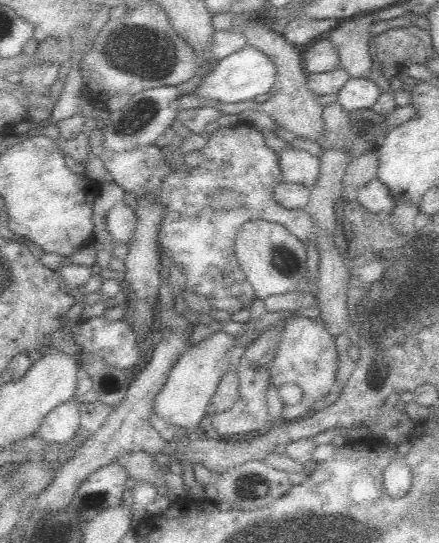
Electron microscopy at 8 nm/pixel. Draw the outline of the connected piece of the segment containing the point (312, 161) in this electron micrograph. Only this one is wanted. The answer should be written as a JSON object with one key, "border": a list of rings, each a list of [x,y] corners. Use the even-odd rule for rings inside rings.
{"border":[[[290,145],[278,153],[282,181],[300,183],[312,189],[320,173],[320,157]]]}

